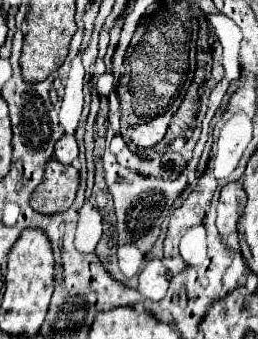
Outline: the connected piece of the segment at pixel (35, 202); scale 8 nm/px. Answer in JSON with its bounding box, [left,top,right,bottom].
[31,159,79,213]

